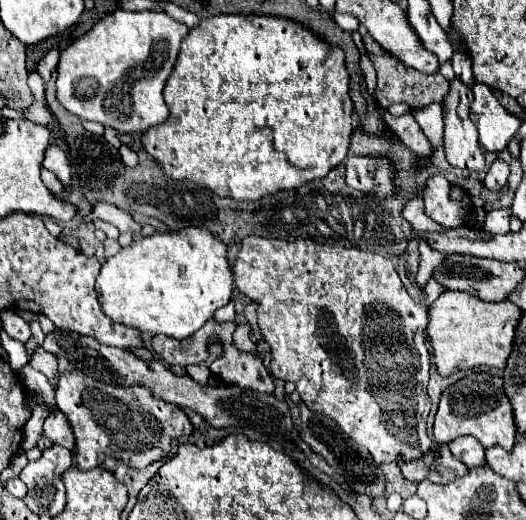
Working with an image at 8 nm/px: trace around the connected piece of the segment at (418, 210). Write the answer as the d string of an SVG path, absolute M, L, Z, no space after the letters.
M418 193L408 195L406 205L402 209L402 217L418 231L440 231L442 227L438 227L438 223L434 223L426 213L424 213L424 201Z

